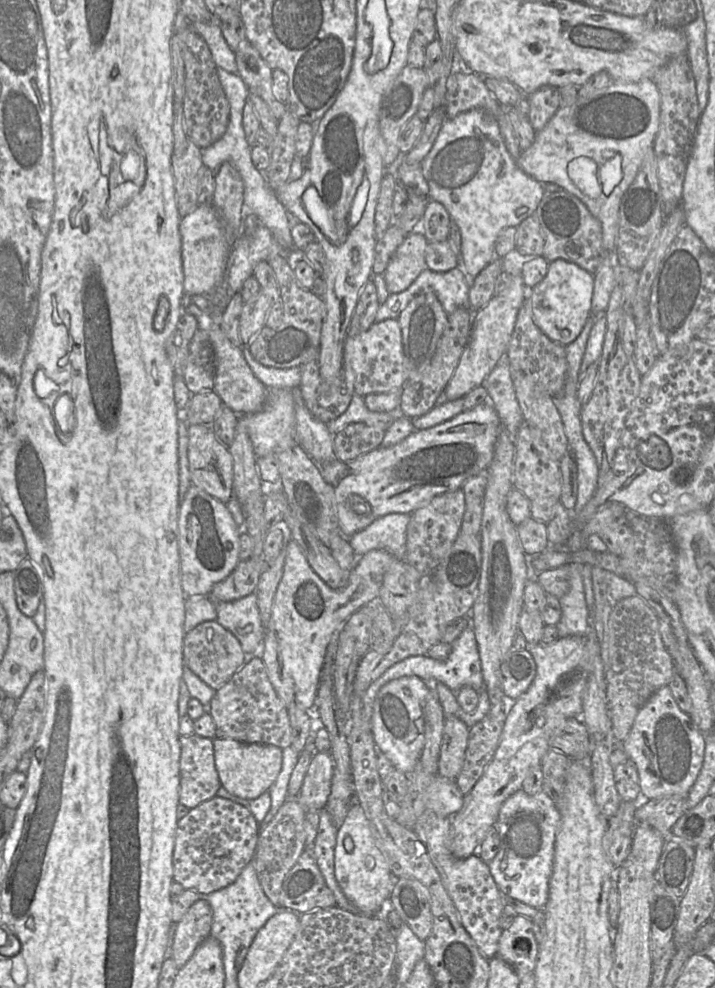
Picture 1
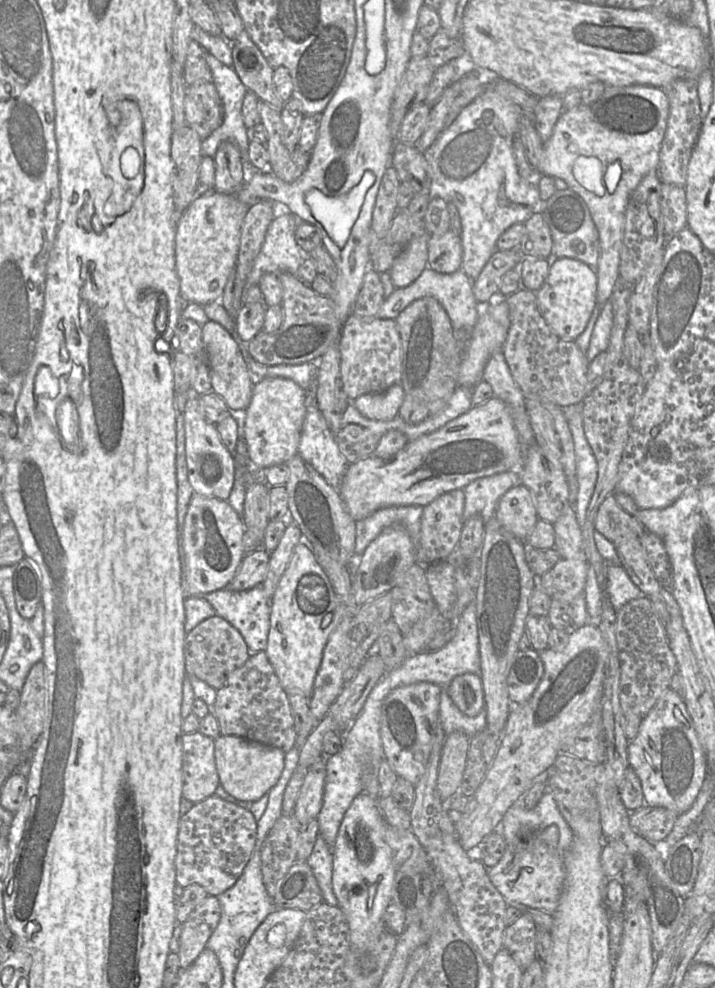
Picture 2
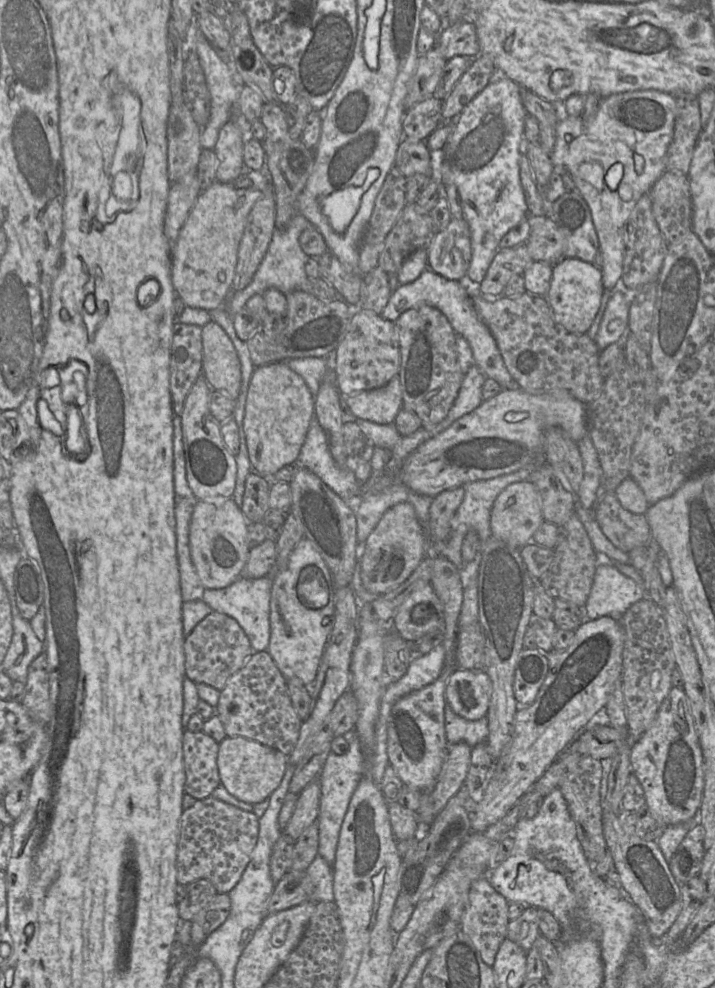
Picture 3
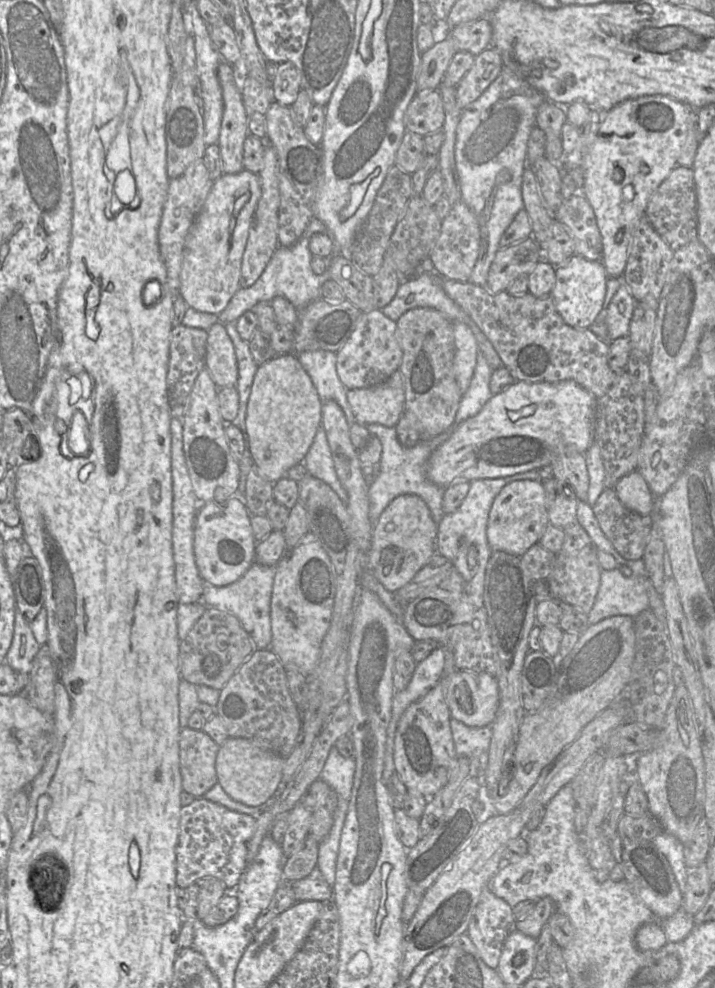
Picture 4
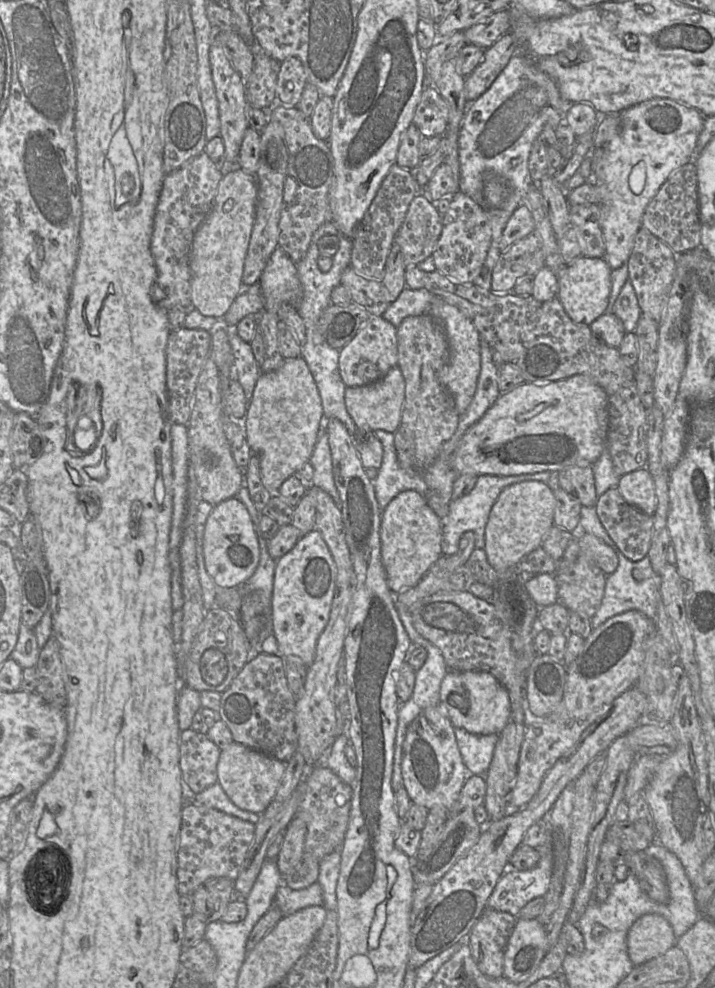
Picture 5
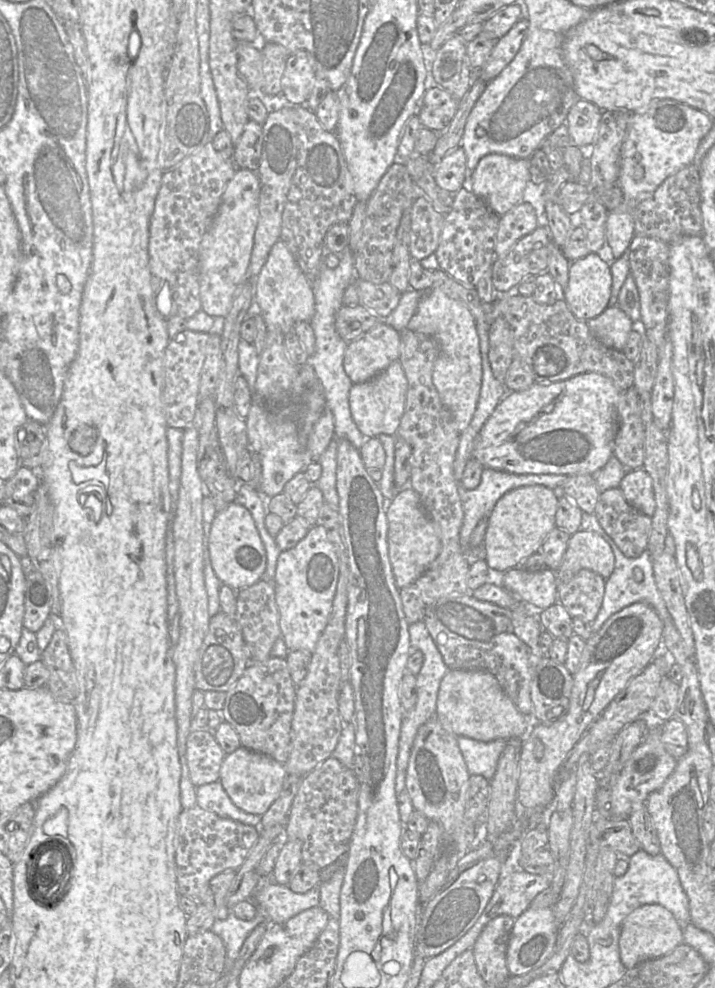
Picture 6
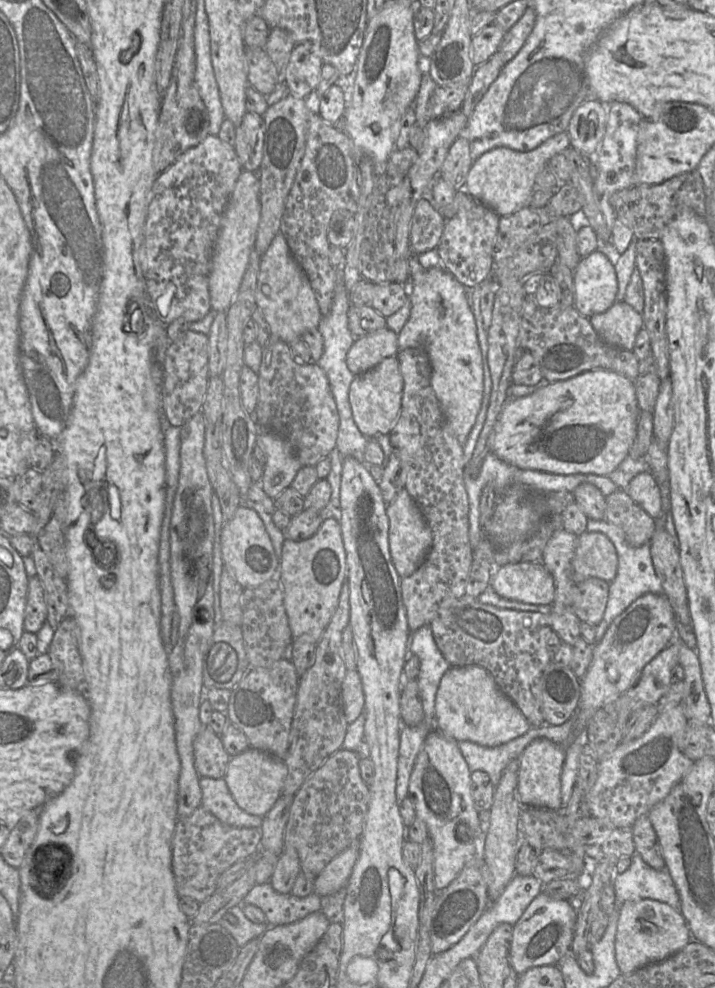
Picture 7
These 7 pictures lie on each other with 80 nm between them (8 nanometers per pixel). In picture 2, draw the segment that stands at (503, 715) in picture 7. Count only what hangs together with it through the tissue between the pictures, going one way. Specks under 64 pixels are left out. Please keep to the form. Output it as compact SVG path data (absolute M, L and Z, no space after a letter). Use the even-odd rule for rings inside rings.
M466 673L456 676L446 691L466 716L476 716L485 706L482 681L478 674Z

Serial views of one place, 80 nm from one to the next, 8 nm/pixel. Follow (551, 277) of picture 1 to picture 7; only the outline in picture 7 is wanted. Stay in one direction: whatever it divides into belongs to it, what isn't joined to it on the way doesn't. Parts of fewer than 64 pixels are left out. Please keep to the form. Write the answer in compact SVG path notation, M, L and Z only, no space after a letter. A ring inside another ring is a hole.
M600 250L582 257L573 271L574 308L583 316L605 312L616 302L614 264Z

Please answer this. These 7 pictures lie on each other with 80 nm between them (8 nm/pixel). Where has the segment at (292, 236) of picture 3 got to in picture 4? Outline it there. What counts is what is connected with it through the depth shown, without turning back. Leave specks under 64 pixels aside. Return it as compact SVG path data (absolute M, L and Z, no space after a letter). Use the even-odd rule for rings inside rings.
M314 217L295 244L289 247L277 247L263 273L253 285L238 289L225 309L218 315L218 322L222 324L235 323L242 314L251 310L257 303L261 301L271 302L278 296L287 299L297 312L321 298L321 287L330 278L327 269L323 274L318 275L311 268L313 255L309 250L309 242L315 233L327 233L327 229L323 222Z

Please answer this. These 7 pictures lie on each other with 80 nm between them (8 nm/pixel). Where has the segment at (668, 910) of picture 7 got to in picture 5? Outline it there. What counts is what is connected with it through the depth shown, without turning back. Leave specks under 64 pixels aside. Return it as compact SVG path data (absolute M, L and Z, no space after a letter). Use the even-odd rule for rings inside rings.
M659 914L638 918L627 934L627 949L631 962L637 966L664 954L675 946L676 936L670 923Z

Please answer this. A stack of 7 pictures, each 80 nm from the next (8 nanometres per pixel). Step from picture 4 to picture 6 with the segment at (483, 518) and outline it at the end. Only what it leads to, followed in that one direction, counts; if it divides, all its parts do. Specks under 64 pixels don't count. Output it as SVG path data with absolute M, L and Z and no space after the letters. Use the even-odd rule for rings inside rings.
M483 468L479 485L472 489L465 489L458 482L458 492L463 507L464 518L460 530L460 543L466 549L466 558L469 566L478 560L486 559L486 550L484 544L476 547L469 546L469 538L479 521L489 517L497 501L507 492L523 486L542 485L560 493L561 486L564 484L567 475L555 474L514 474L510 472L495 470L492 468Z

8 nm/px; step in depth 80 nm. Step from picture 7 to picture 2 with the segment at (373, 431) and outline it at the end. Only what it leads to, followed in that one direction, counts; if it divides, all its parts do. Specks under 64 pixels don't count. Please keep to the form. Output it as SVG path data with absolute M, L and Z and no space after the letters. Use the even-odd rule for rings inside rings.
M398 382L381 393L364 394L353 400L355 407L365 418L389 421L398 416L405 398L405 391Z

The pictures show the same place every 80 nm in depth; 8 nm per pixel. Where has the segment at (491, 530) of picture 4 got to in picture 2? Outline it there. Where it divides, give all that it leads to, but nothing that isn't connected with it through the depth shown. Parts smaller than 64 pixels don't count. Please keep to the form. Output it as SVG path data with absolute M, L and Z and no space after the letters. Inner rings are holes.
M523 484L512 487L500 498L495 517L521 541L525 541L539 520L533 497Z

